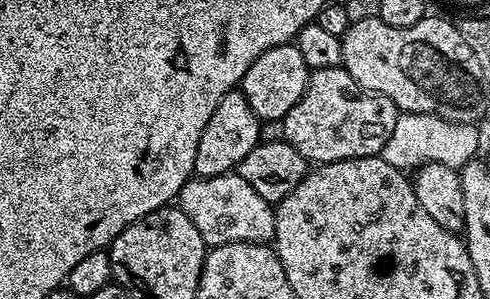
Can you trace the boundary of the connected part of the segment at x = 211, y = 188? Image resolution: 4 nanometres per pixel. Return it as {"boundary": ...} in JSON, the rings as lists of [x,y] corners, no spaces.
{"boundary":[[[230,172],[210,178],[192,177],[178,192],[176,205],[185,213],[187,220],[199,228],[206,247],[222,246],[228,242],[272,243],[275,232],[274,207],[243,176]]]}

